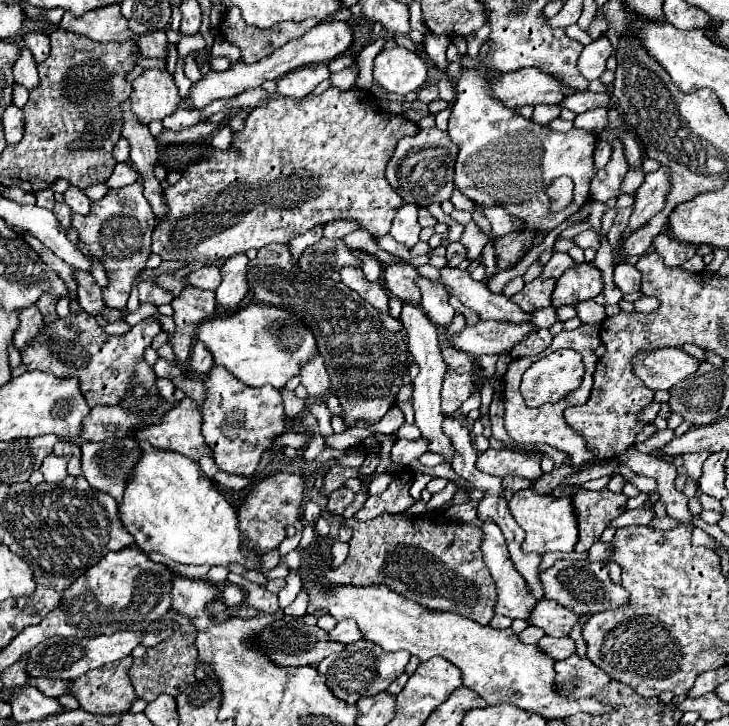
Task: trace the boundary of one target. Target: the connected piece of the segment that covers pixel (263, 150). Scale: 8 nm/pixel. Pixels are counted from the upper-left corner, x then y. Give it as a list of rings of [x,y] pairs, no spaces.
[[[329,87],[327,91],[323,91],[321,95],[305,95],[303,99],[295,101],[291,97],[279,97],[269,101],[269,105],[265,109],[255,109],[247,123],[245,129],[241,133],[233,135],[233,151],[221,151],[221,149],[211,149],[207,159],[191,165],[179,183],[167,187],[163,191],[163,199],[165,199],[165,219],[157,219],[155,223],[155,231],[153,231],[153,243],[151,243],[151,251],[157,253],[163,261],[183,261],[183,263],[193,263],[193,261],[215,261],[215,259],[229,259],[237,253],[245,253],[247,249],[255,247],[261,249],[269,243],[289,243],[295,235],[301,235],[309,229],[313,229],[315,225],[325,225],[329,221],[335,219],[357,219],[373,237],[381,237],[387,235],[391,229],[391,221],[395,217],[395,211],[403,205],[403,199],[399,199],[399,195],[395,195],[395,189],[387,183],[385,179],[385,165],[389,161],[389,157],[393,155],[393,149],[397,145],[399,139],[407,137],[407,135],[417,135],[419,127],[405,119],[403,115],[391,115],[387,113],[377,99],[363,89],[349,89],[349,91],[339,91],[337,87]]]

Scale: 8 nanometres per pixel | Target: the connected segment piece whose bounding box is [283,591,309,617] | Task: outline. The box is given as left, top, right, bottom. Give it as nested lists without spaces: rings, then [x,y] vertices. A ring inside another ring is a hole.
[[[301,591],[301,593],[297,595],[297,599],[295,599],[289,607],[283,609],[283,613],[285,613],[285,615],[291,615],[291,617],[303,617],[303,615],[307,613],[307,599],[309,599],[307,593]]]

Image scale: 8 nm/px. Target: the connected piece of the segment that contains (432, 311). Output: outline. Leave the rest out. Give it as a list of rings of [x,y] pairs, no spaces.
[[[421,275],[415,277],[415,285],[421,291],[421,303],[419,305],[425,311],[425,315],[435,325],[449,327],[455,311],[449,305],[449,293],[447,293],[447,289],[439,281],[431,281],[431,279],[425,279]]]

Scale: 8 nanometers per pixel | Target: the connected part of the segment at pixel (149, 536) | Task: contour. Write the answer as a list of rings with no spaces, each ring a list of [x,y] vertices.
[[[139,441],[141,457],[135,469],[129,475],[129,481],[125,485],[123,499],[119,501],[119,517],[123,519],[123,525],[127,525],[127,531],[135,537],[135,543],[145,553],[161,553],[167,559],[183,565],[223,565],[229,563],[241,563],[247,567],[247,573],[243,575],[247,581],[255,581],[265,585],[267,577],[263,573],[257,573],[259,555],[251,553],[249,557],[241,557],[241,537],[243,533],[237,527],[237,513],[233,507],[225,501],[225,497],[211,485],[211,479],[203,477],[199,465],[175,451],[163,451],[157,447],[151,447],[149,443]]]

